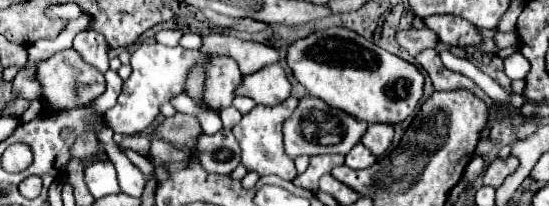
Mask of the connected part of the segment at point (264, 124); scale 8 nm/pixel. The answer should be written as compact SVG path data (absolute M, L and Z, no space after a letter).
M289 97L285 103L279 103L275 107L255 105L253 111L243 115L239 125L233 127L233 135L237 137L237 141L243 149L241 163L249 171L257 171L259 175L279 175L287 181L291 181L297 175L293 161L283 151L283 137L281 137L281 123L293 113L295 107L297 107L297 99L293 99L293 97Z

